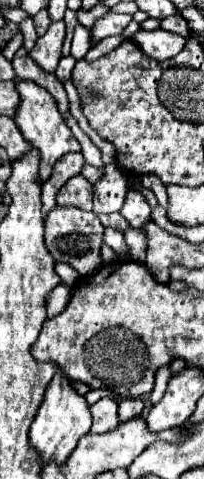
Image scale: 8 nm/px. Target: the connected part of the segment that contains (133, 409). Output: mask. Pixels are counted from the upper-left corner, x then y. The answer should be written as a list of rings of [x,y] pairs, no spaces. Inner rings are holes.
[[[122,399],[122,401],[120,401],[120,407],[118,407],[120,421],[128,421],[128,419],[140,415],[142,411],[144,411],[142,399]]]

